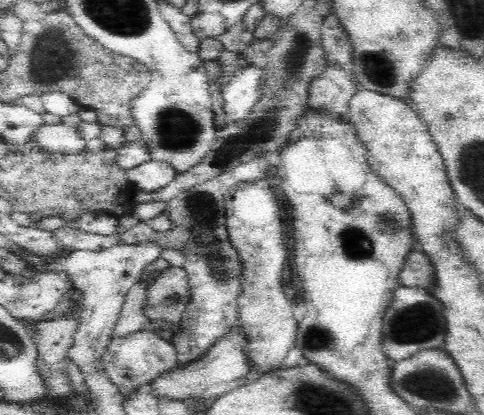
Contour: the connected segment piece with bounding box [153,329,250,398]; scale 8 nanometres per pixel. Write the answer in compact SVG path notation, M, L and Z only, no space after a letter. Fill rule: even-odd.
M232 333L230 337L220 341L207 357L196 361L194 365L175 368L173 371L166 371L160 380L156 380L153 385L159 394L167 394L169 398L189 398L192 394L204 392L204 388L210 385L226 383L239 378L250 377L250 369L245 364L244 354L241 354L241 347L244 346L244 337L240 333Z

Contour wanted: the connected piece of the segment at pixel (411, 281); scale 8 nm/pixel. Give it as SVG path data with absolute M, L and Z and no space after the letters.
M418 249L408 255L407 264L400 274L400 281L404 286L420 287L424 290L432 290L437 285L435 266L424 250Z

